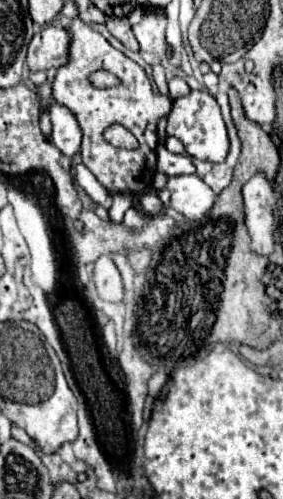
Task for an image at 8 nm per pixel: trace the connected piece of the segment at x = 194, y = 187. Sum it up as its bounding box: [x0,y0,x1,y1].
[167,176,215,220]

